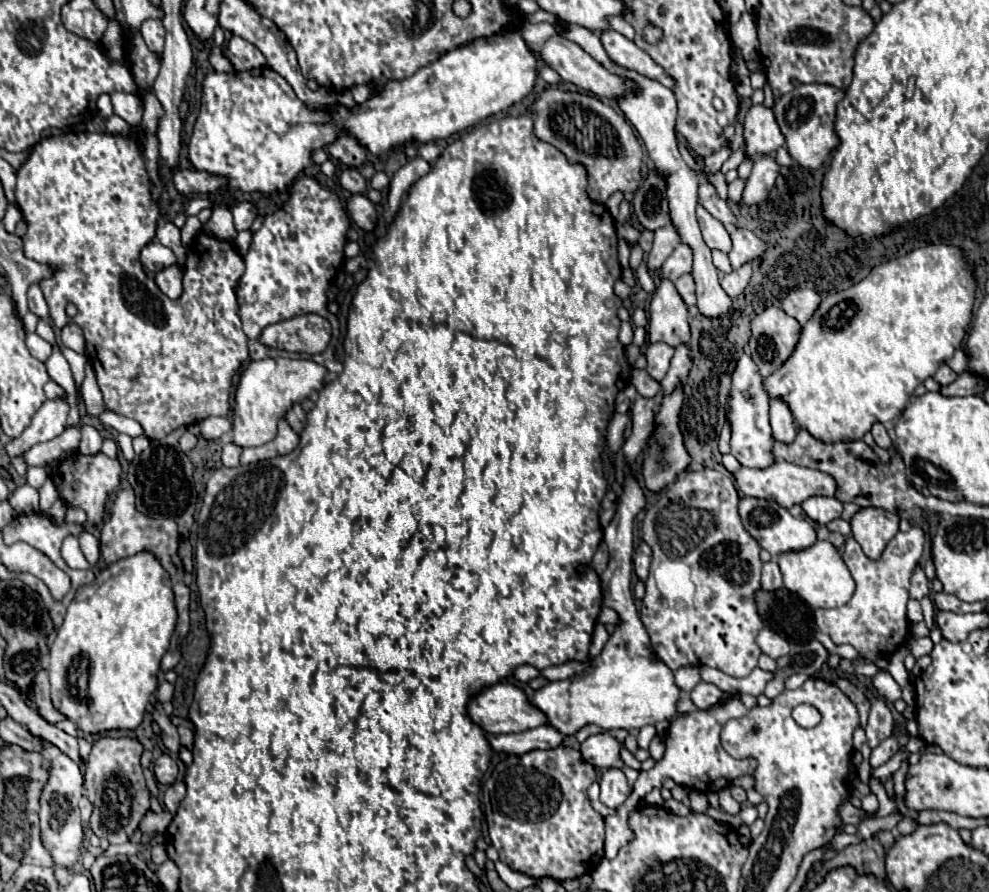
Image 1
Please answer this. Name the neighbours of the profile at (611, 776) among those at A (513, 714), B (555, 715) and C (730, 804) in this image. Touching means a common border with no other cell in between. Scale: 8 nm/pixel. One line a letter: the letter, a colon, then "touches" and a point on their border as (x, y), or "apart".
A: apart
B: apart
C: apart

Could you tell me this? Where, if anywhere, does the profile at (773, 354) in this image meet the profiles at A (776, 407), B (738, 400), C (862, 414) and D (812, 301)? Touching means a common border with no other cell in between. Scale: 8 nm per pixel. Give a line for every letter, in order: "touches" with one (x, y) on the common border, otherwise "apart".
A: apart
B: touches (756, 364)
C: touches (789, 357)
D: touches (790, 315)

